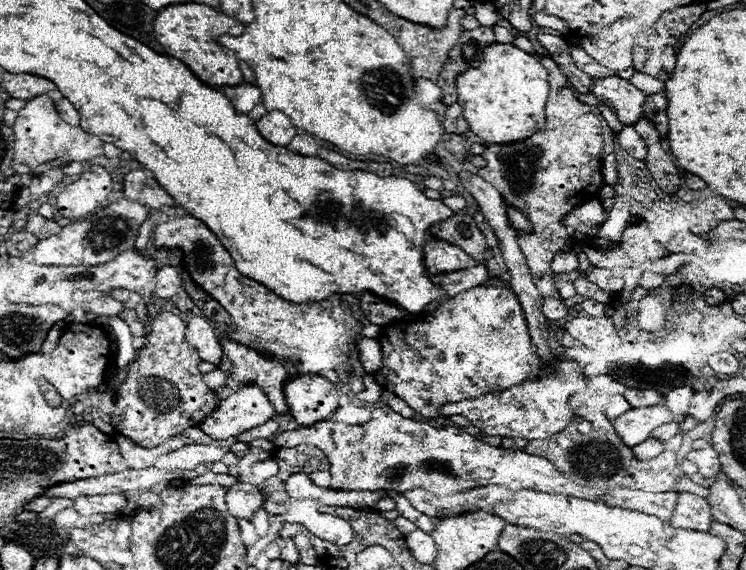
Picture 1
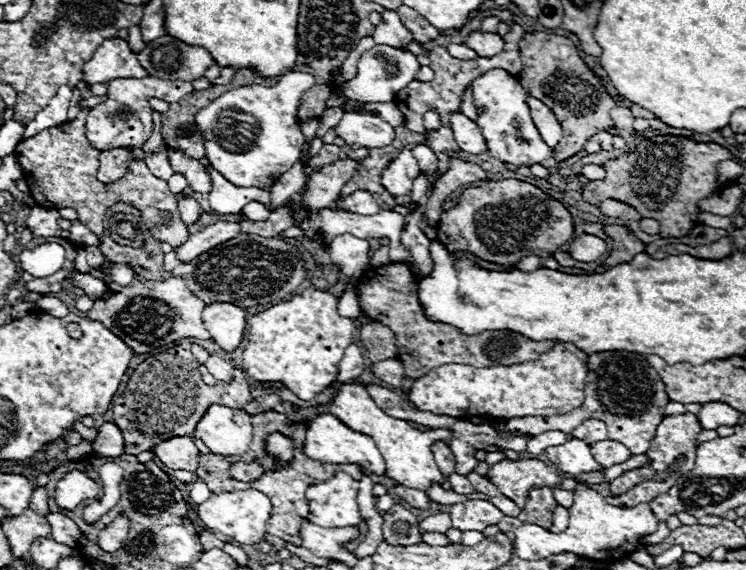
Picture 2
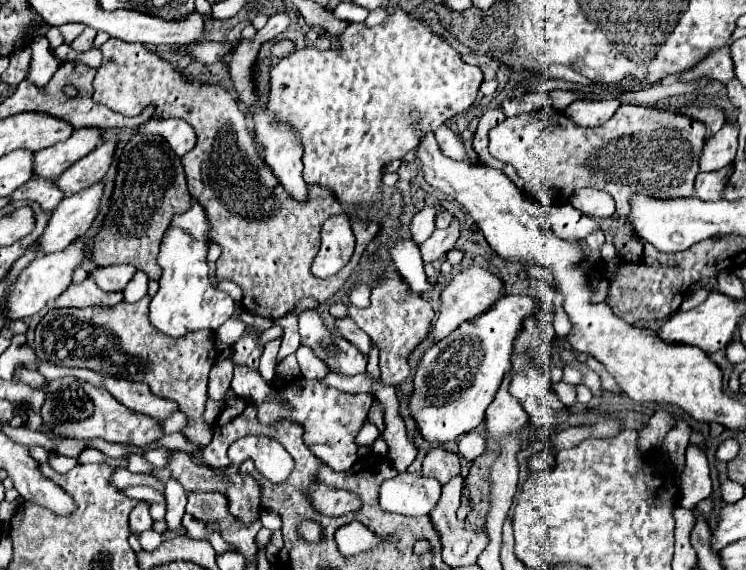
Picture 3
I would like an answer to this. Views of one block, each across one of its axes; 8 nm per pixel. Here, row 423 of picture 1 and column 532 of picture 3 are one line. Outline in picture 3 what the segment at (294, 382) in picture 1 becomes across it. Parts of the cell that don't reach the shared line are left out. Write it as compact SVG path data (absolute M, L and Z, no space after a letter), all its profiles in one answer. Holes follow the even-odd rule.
M508 294L484 314L460 324L424 354L414 376L410 414L428 442L456 440L484 420L486 408L512 366L510 358L524 318L540 310L540 298Z

